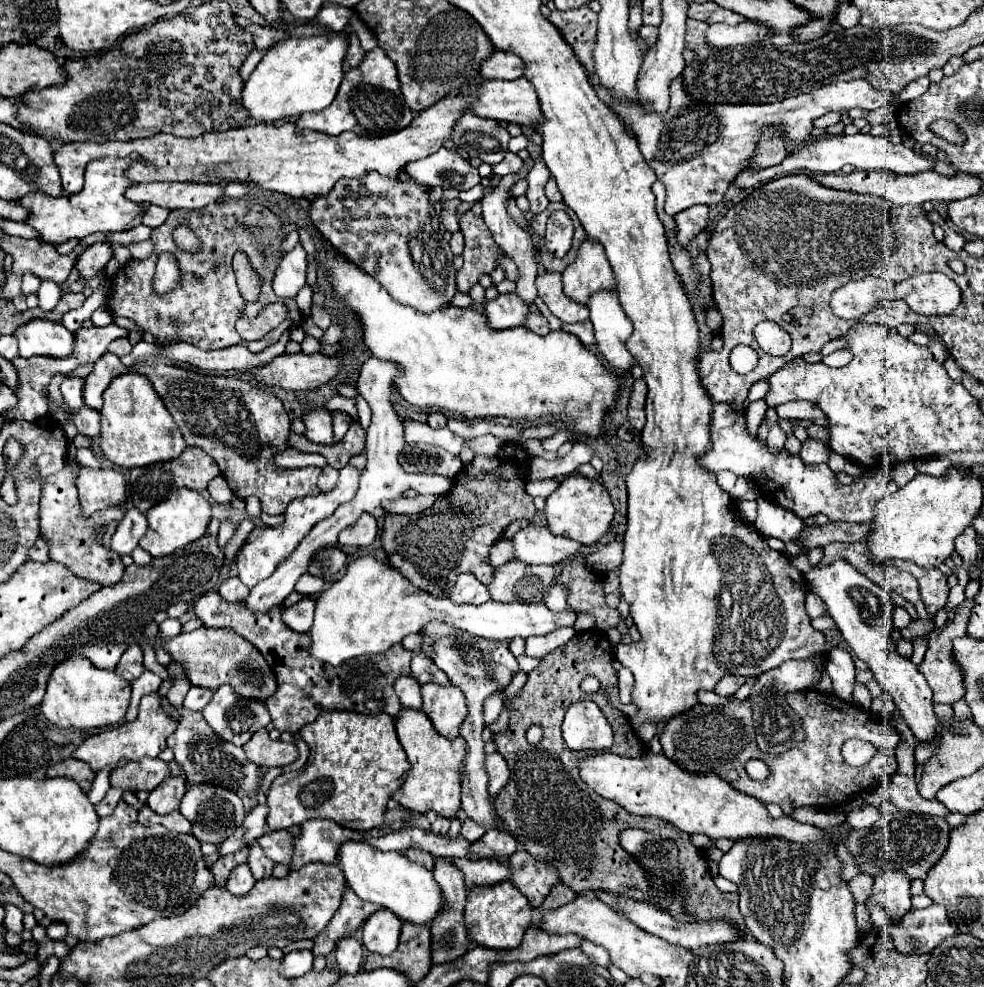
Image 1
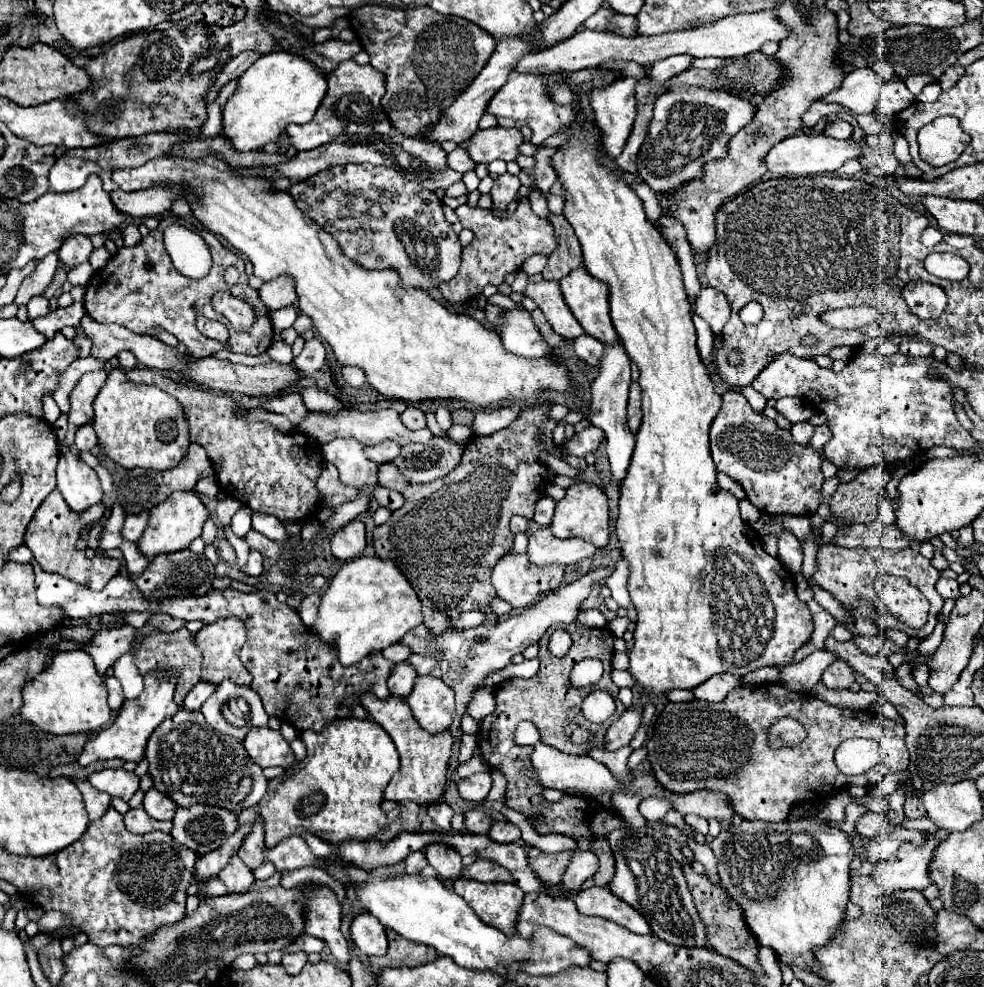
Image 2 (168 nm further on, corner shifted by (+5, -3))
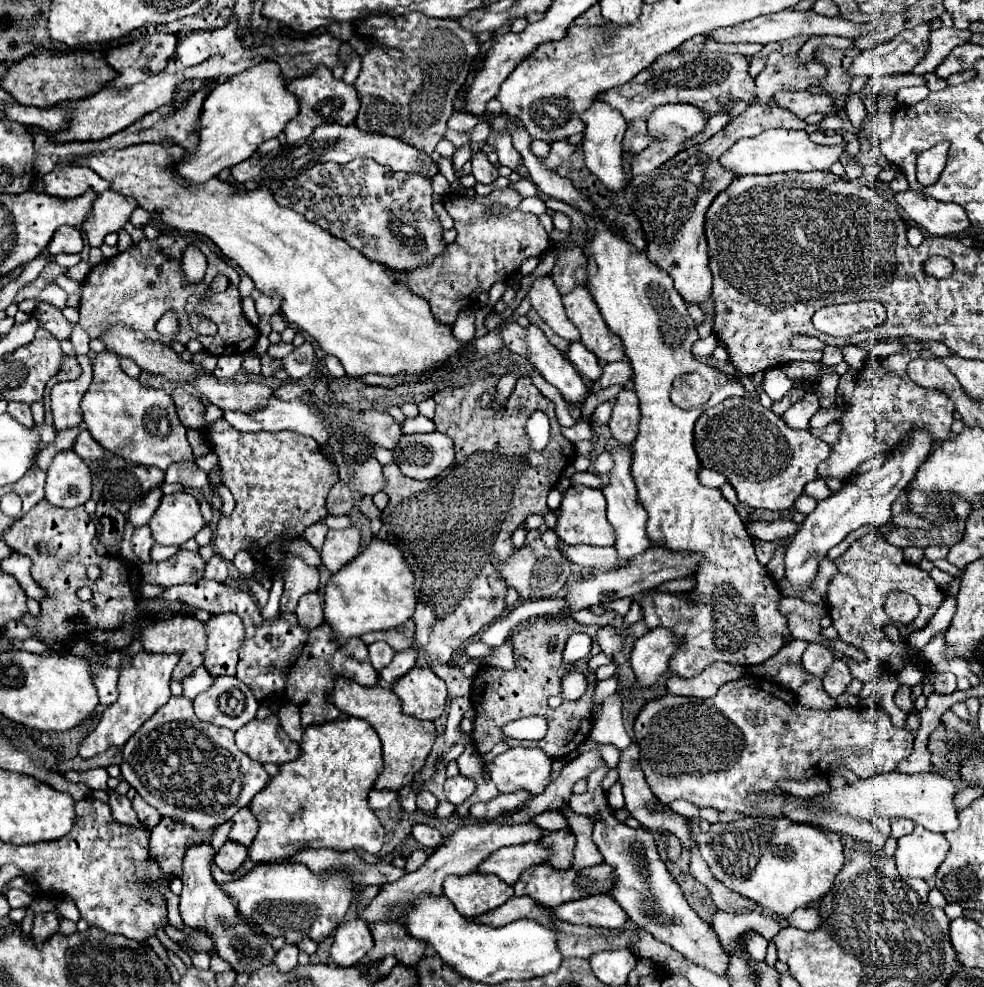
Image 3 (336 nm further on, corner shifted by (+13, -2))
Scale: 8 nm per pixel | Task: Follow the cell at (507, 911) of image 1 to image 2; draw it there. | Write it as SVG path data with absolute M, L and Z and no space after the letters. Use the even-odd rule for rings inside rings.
M456 879L454 891L474 909L474 913L488 925L516 935L516 917L520 917L520 903L524 893L514 883L478 883Z

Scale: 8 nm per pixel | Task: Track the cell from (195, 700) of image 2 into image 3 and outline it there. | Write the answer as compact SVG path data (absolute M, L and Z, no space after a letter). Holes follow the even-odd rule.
M200 666L190 676L186 676L182 680L182 684L184 684L184 696L196 698L204 690L208 690L212 686L212 682L214 682L214 676L208 676L208 670L204 666Z

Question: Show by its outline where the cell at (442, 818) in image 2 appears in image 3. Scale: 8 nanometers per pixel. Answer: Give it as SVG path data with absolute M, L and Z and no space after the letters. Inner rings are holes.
M420 790L420 792L416 792L416 806L418 806L420 810L432 814L432 812L436 810L436 806L438 806L438 800L436 800L436 796L432 796L430 792Z

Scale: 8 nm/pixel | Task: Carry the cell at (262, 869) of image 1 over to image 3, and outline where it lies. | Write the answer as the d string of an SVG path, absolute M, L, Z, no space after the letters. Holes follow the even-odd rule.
M240 808L240 812L236 812L232 816L232 830L230 830L230 840L240 842L244 846L250 846L256 832L258 832L258 822L252 816L250 808Z

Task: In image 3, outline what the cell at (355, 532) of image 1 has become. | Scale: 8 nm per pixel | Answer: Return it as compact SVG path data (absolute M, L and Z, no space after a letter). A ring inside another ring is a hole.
M352 526L348 530L330 530L322 546L322 564L334 574L346 566L360 552L360 532Z

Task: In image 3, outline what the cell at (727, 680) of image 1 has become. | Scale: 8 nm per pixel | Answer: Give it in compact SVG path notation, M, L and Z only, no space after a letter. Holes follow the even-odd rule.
M716 662L710 664L702 674L696 678L682 678L682 676L670 676L666 680L666 690L670 694L678 696L694 696L694 698L710 698L718 692L718 688L730 680L736 680L744 674L742 666L736 664L724 664Z

